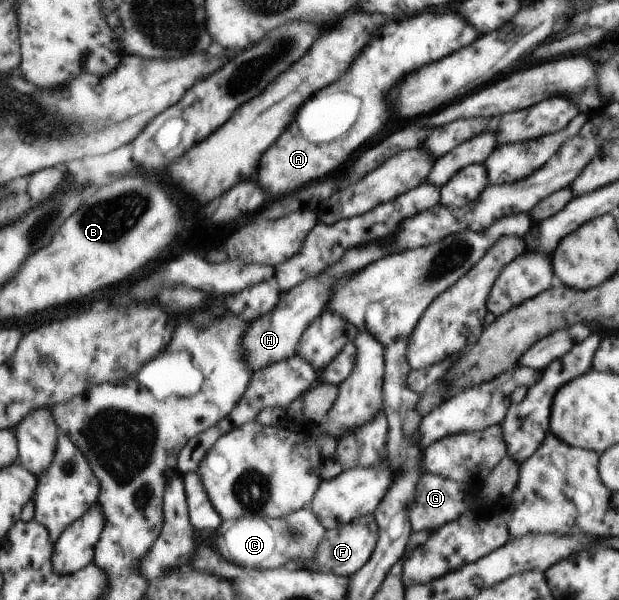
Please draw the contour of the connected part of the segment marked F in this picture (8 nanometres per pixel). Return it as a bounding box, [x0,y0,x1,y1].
[305,514,377,576]

